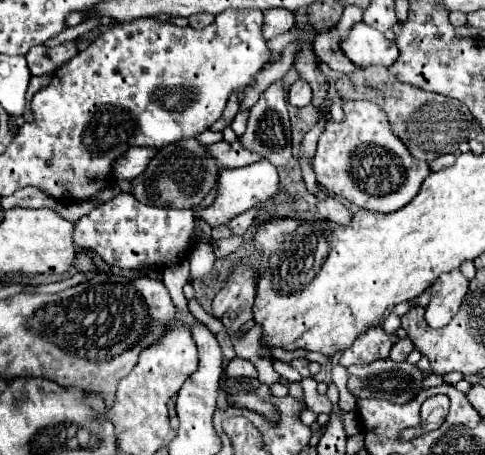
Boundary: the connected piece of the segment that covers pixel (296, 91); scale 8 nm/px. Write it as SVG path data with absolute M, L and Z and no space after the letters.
M298 79L290 85L290 91L288 91L288 99L294 107L304 107L312 101L312 87L304 81L304 79Z

